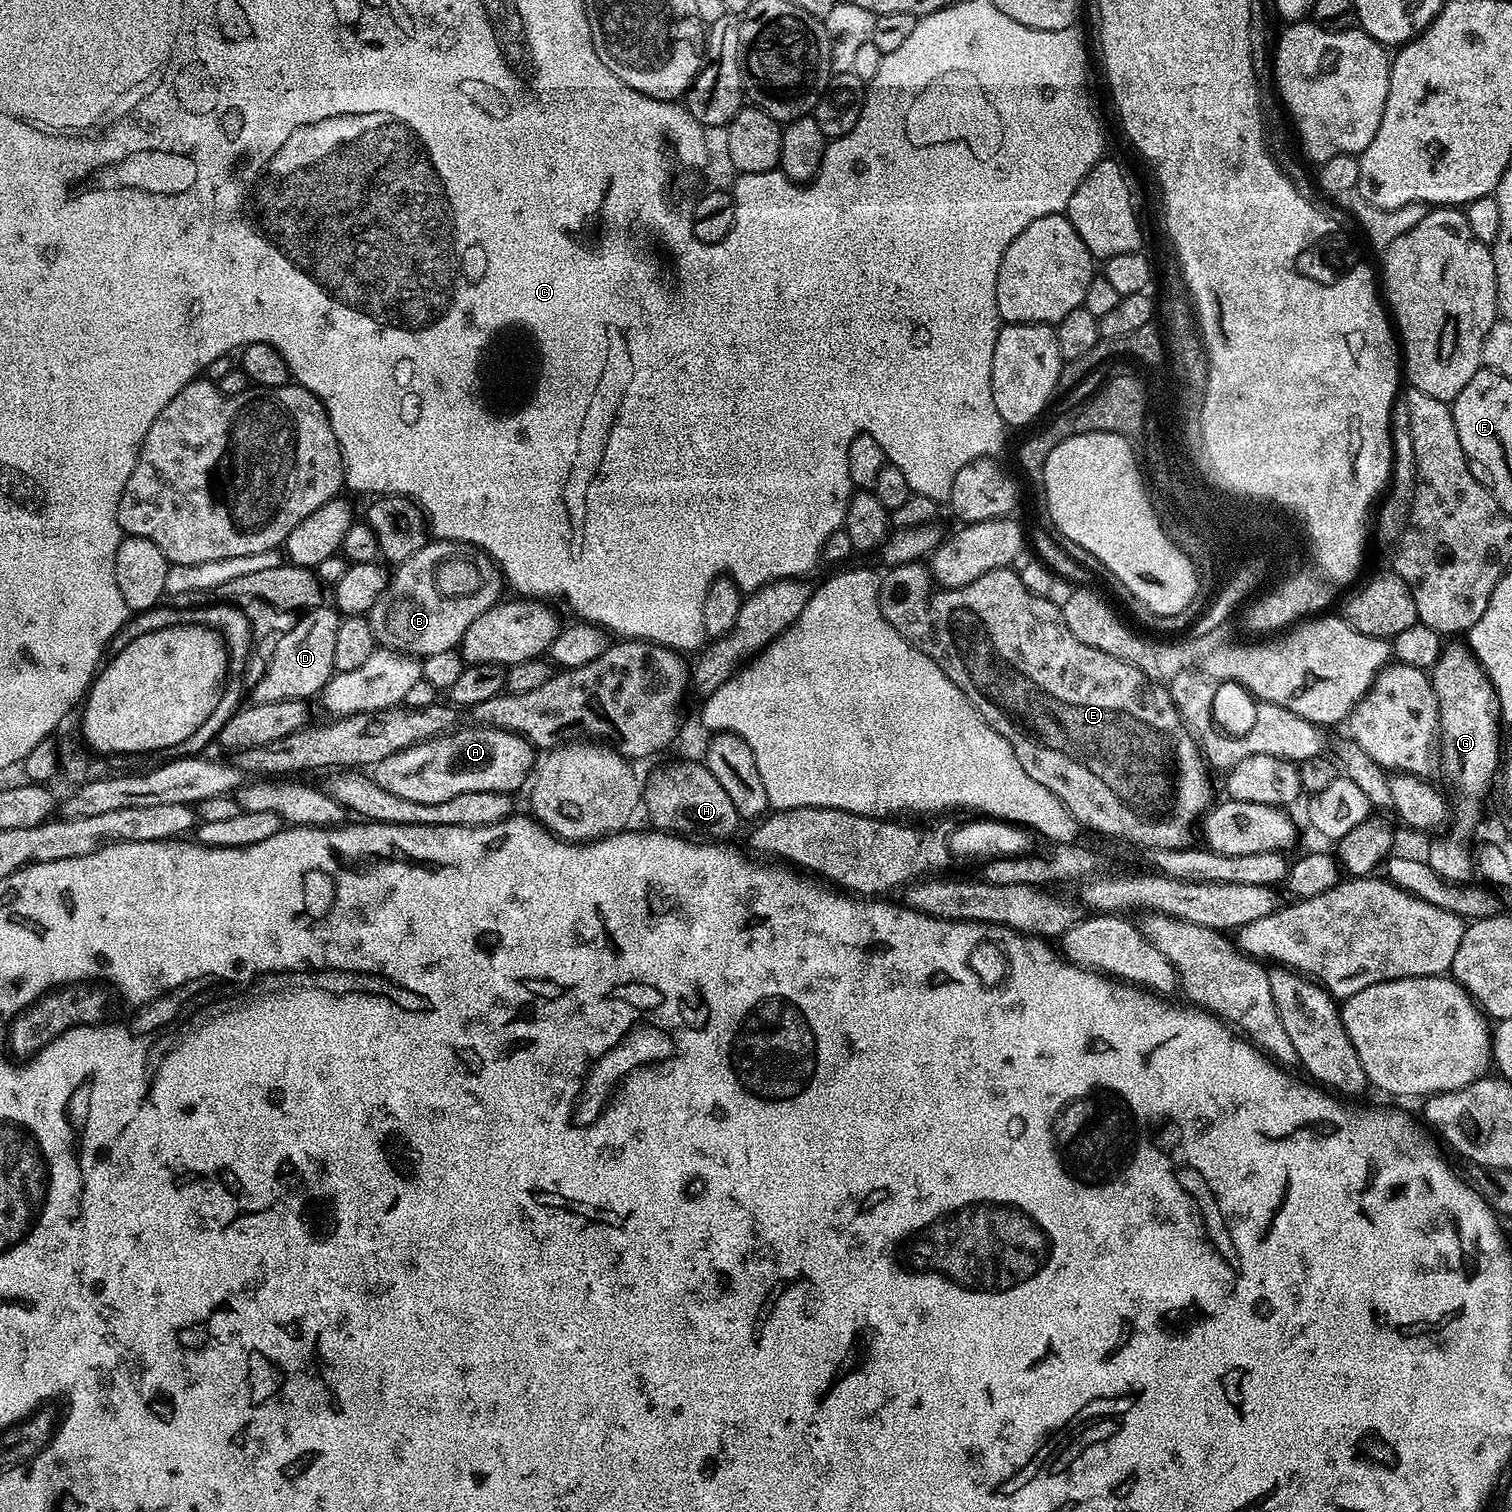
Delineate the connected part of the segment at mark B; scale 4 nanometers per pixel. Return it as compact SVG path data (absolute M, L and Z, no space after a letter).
M433 539L422 550L418 550L418 554L395 565L383 594L374 602L370 619L377 645L417 658L442 654L442 650L453 650L459 645L466 630L470 630L470 622L482 618L486 610L501 603L500 584L502 588L500 569L479 548L456 544L453 540Z

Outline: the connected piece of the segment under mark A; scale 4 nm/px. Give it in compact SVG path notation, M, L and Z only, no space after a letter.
M471 726L472 728L457 727L451 732L446 732L442 736L435 736L433 740L427 740L421 744L402 750L398 754L390 754L390 758L382 758L382 762L378 762L370 772L372 780L378 786L382 786L382 790L386 790L386 794L398 794L398 798L406 798L406 802L422 802L423 804L433 804L434 802L446 802L450 798L458 798L458 794L486 794L487 792L507 792L515 793L515 788L525 787L526 781L529 779L530 773L534 768L534 749L523 736L516 736L512 732L506 732L500 728L482 728L479 726Z

